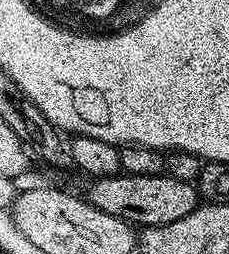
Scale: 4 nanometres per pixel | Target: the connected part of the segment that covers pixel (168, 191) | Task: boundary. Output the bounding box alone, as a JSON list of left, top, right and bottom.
[87,173,201,227]

